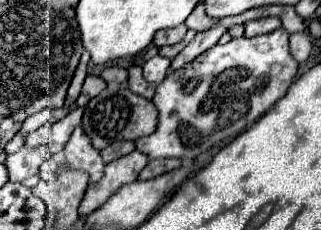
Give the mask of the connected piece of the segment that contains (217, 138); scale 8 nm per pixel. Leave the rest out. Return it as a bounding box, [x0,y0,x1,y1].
[135,28,297,160]

